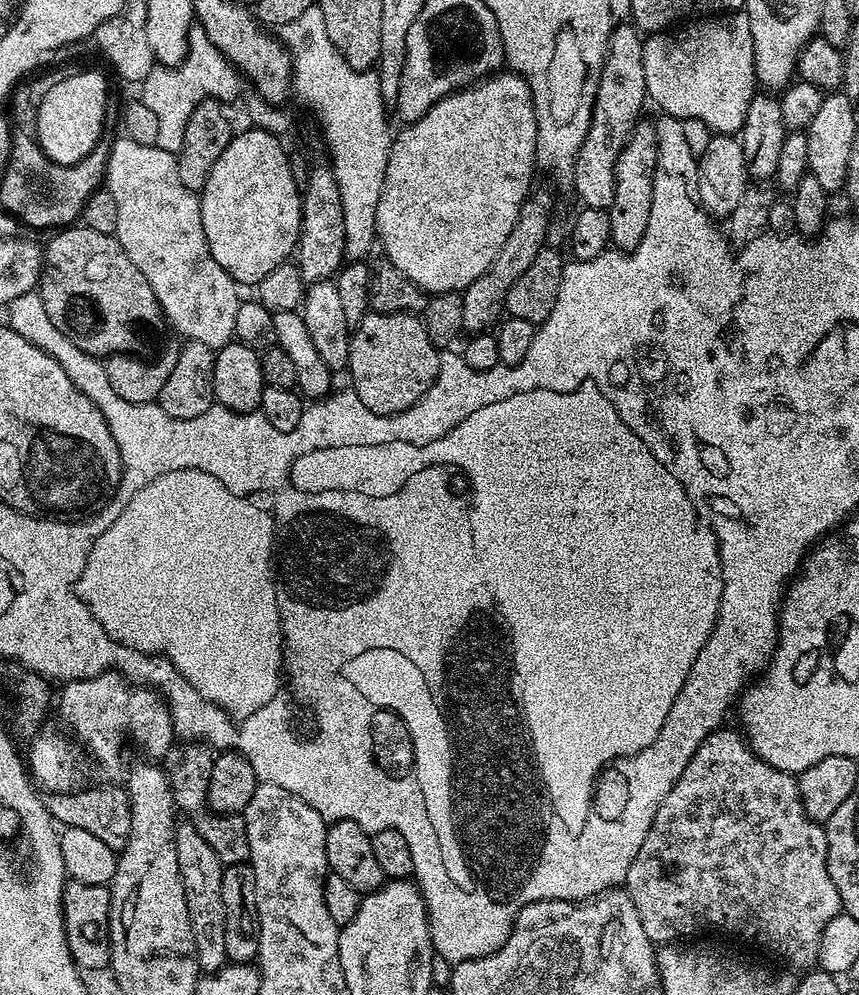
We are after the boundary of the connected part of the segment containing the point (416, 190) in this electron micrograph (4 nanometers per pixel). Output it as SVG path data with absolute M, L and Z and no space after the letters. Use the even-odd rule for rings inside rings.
M501 70L469 87L461 88L455 92L451 92L449 96L443 96L434 106L430 106L430 110L426 114L422 114L422 118L418 118L412 124L404 124L401 127L401 132L395 133L394 139L391 141L388 149L388 161L386 162L386 178L382 182L382 190L378 198L378 214L376 215L376 235L378 237L378 244L383 255L390 258L390 262L394 262L394 266L398 266L398 270L402 270L402 274L406 274L406 278L410 278L410 282L414 282L420 289L429 294L437 292L459 292L463 293L464 289L470 287L478 278L482 278L482 274L486 274L486 270L494 262L494 258L498 258L498 250L502 250L502 246L506 243L506 238L510 238L510 230L514 230L516 220L520 217L520 207L524 205L525 200L528 199L530 193L533 191L532 185L532 171L537 171L538 165L536 163L536 119L534 118L534 106L532 105L532 91L528 88L528 83L517 76L511 70Z

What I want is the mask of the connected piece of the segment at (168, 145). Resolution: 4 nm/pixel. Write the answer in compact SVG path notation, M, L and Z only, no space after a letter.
M193 22L188 28L188 53L184 55L181 64L175 64L172 68L153 66L150 74L142 81L142 99L154 115L158 117L158 138L155 145L167 152L180 153L182 150L182 137L186 134L186 122L190 122L190 114L203 100L218 100L227 102L232 100L240 92L240 80L237 69L233 68L210 42L206 30Z

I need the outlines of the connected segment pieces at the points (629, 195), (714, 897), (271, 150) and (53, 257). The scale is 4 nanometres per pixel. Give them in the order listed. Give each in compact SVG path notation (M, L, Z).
M637 123L630 134L614 170L614 198L608 209L610 218L610 244L621 252L632 252L642 242L646 226L650 226L650 202L654 198L654 170L658 160L658 138L655 123Z
M721 726L708 735L694 750L694 756L682 770L678 782L662 798L658 806L658 814L654 814L654 822L646 834L646 842L642 842L642 850L630 862L626 891L634 902L634 910L638 910L638 918L642 918L642 930L646 930L646 938L656 946L667 946L673 942L683 941L683 936L692 936L695 932L704 932L707 928L725 928L728 932L737 932L744 940L753 940L761 944L768 952L781 956L793 969L807 969L815 965L820 950L822 930L830 922L830 918L841 915L838 890L834 890L834 882L830 882L830 870L826 866L826 834L824 825L817 820L811 820L800 801L797 777L791 772L783 772L766 762L758 754L754 754L749 748L747 740L735 727Z
M248 126L245 132L237 131L232 141L222 150L206 186L199 193L202 210L202 230L206 234L206 246L214 254L214 262L234 278L237 285L259 286L262 278L274 270L274 266L285 263L295 253L296 243L300 241L300 201L301 189L294 184L288 161L289 149L280 145L281 137L264 128Z
M69 226L57 231L53 236L56 237L44 248L44 270L40 274L38 294L42 298L42 306L46 306L46 314L50 314L50 322L54 322L56 331L66 334L66 338L70 338L70 342L74 342L74 346L78 346L78 350L97 358L107 358L121 354L140 354L140 351L147 344L154 343L159 338L160 331L166 328L164 311L160 309L158 298L154 298L154 290L150 290L150 282L146 282L142 270L138 270L138 266L134 266L134 262L130 262L130 254L126 254L126 250L122 250L122 246L116 240L115 235L102 234L98 230L90 230L83 226Z

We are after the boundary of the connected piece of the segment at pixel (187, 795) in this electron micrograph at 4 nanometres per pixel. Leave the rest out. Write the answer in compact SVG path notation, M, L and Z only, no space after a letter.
M184 742L173 745L171 751L162 760L162 767L170 782L171 796L176 801L177 809L188 812L189 821L198 830L198 834L210 843L225 867L247 863L249 861L249 840L246 838L243 815L218 815L207 806L207 791L210 774L213 772L215 755L202 742Z

